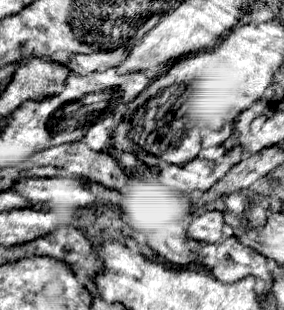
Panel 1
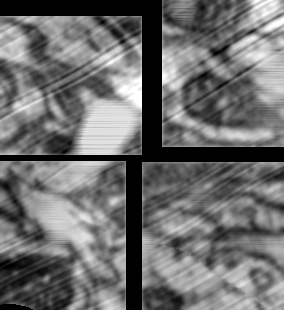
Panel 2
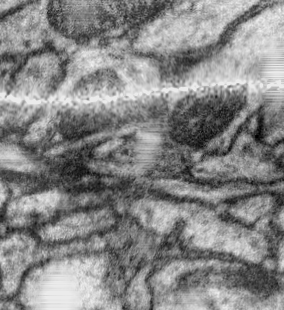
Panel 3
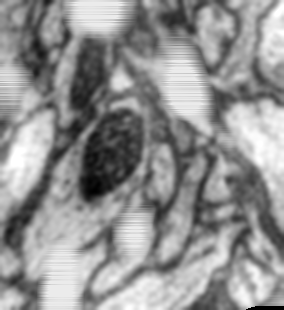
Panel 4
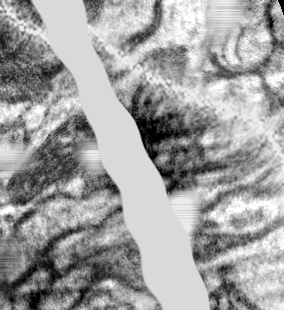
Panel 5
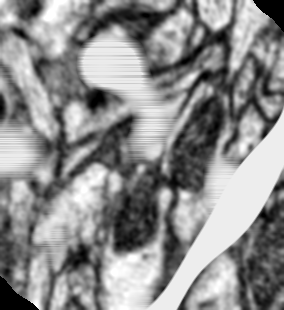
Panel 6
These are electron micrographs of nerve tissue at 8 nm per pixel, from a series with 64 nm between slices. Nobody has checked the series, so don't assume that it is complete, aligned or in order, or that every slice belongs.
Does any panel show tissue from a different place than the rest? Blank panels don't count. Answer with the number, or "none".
none

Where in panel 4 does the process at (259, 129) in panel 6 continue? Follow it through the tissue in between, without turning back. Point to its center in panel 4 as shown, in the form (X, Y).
(51, 32)

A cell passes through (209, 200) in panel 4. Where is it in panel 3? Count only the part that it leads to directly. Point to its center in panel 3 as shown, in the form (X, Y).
(249, 209)

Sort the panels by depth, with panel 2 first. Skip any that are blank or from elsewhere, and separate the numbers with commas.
2, 6, 3, 5, 1, 4

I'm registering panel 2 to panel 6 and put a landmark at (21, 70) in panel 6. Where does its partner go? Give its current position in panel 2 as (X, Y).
(102, 273)

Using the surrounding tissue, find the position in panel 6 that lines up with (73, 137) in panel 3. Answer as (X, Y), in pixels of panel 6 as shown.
(200, 100)

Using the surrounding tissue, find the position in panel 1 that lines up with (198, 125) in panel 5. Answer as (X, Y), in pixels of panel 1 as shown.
(165, 148)

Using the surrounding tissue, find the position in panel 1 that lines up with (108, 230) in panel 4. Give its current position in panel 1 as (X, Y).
(241, 116)

